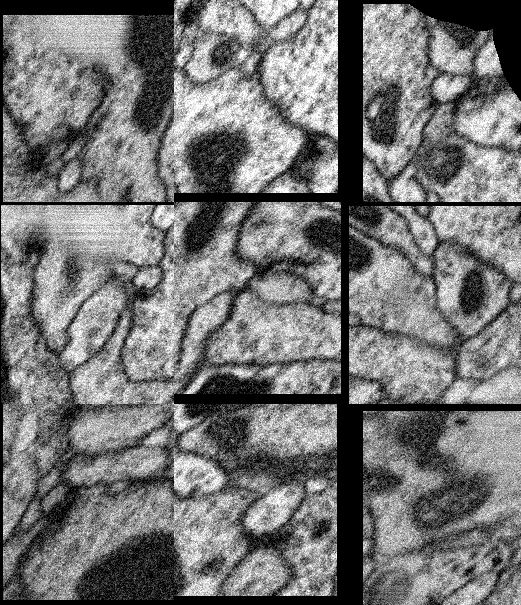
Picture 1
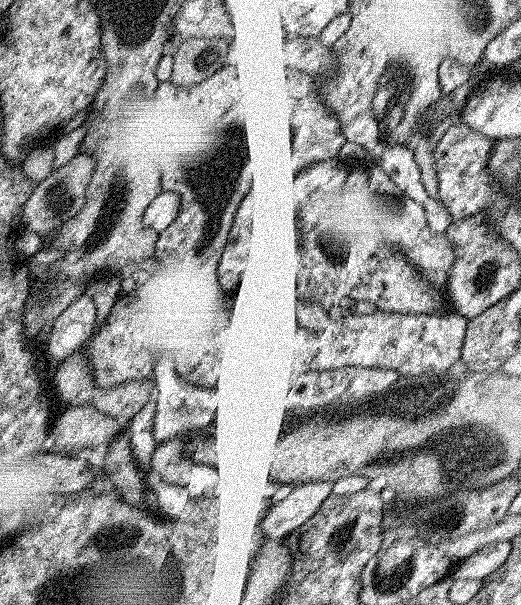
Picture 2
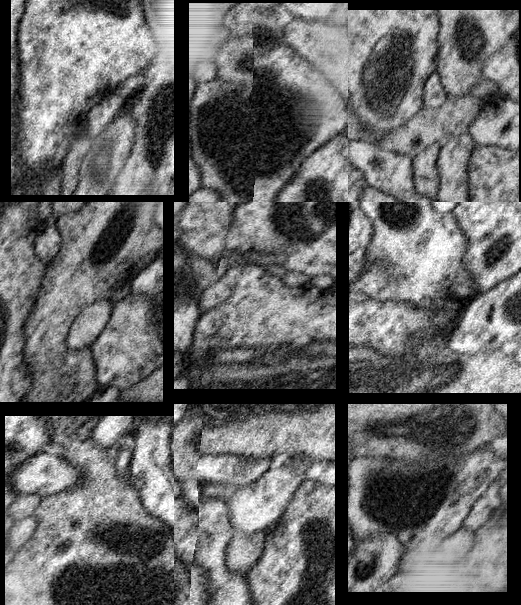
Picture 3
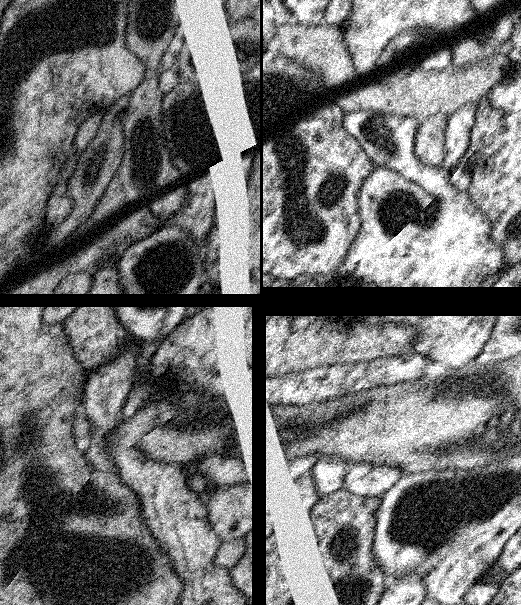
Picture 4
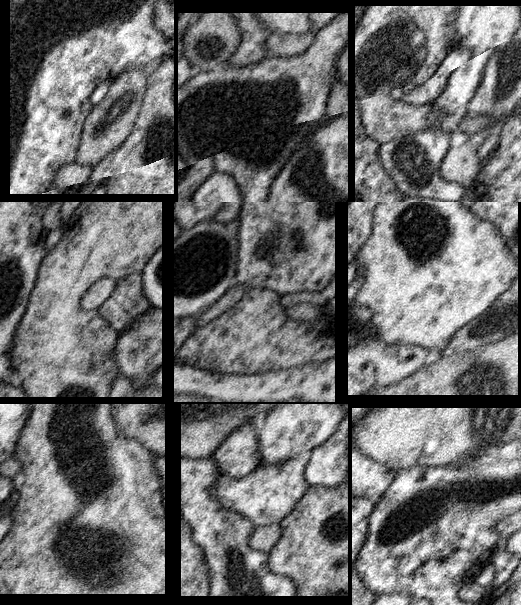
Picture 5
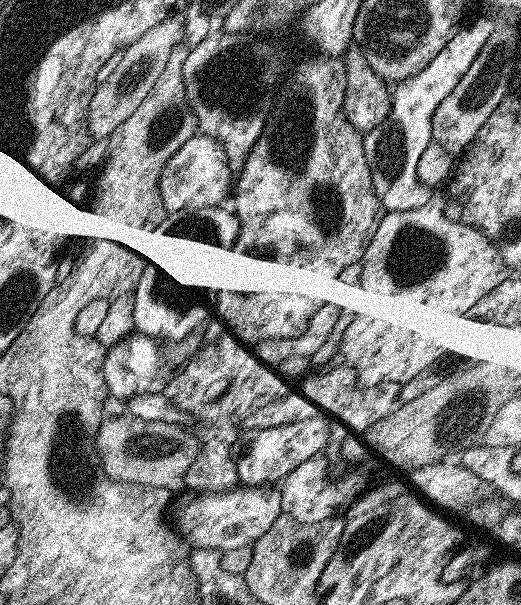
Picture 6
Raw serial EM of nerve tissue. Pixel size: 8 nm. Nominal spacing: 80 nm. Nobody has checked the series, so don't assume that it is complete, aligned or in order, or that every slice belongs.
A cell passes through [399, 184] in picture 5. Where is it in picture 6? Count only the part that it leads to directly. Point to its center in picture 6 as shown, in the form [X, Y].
[394, 154]

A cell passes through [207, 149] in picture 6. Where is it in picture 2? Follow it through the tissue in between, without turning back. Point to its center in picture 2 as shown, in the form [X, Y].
[165, 208]

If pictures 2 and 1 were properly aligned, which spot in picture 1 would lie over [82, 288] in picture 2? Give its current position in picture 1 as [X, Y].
[103, 285]

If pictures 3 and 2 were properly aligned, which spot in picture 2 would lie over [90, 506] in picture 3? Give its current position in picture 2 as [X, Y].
[68, 501]

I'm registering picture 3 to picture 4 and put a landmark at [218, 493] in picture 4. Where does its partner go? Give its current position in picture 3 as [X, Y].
[230, 482]

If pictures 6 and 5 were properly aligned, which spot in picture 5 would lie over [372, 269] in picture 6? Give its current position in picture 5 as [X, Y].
[388, 239]

